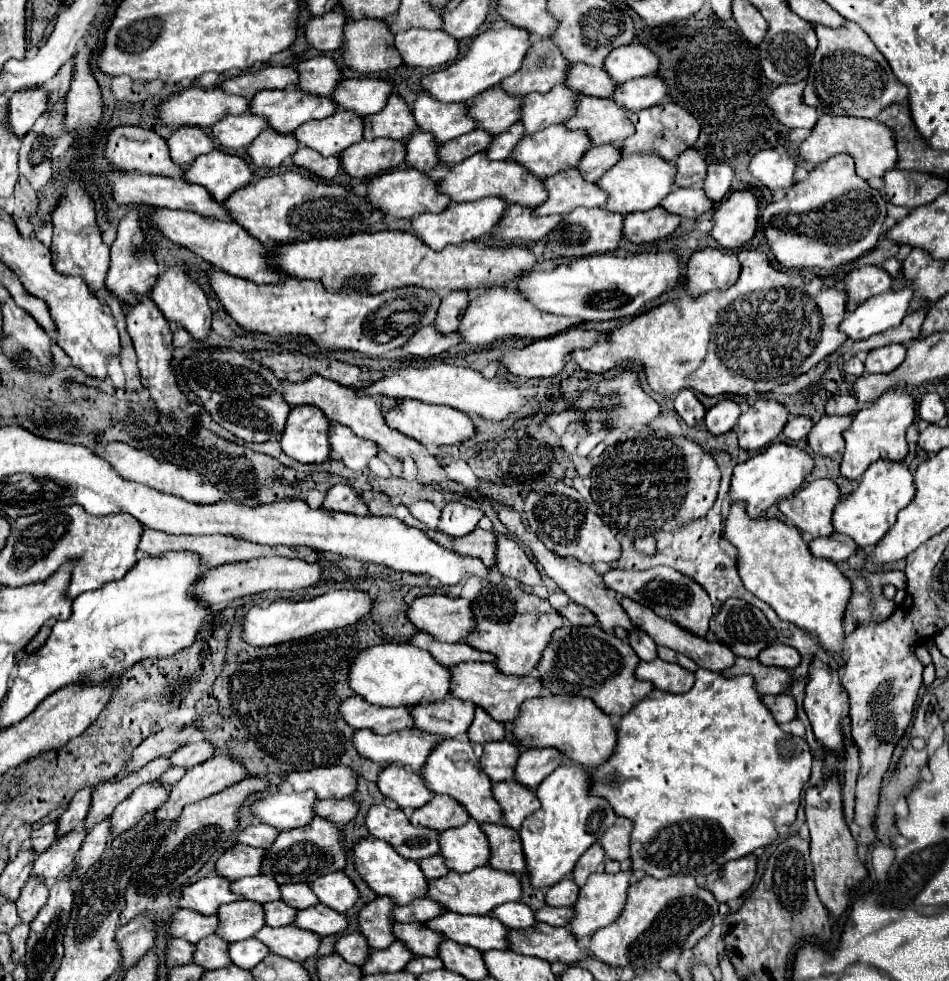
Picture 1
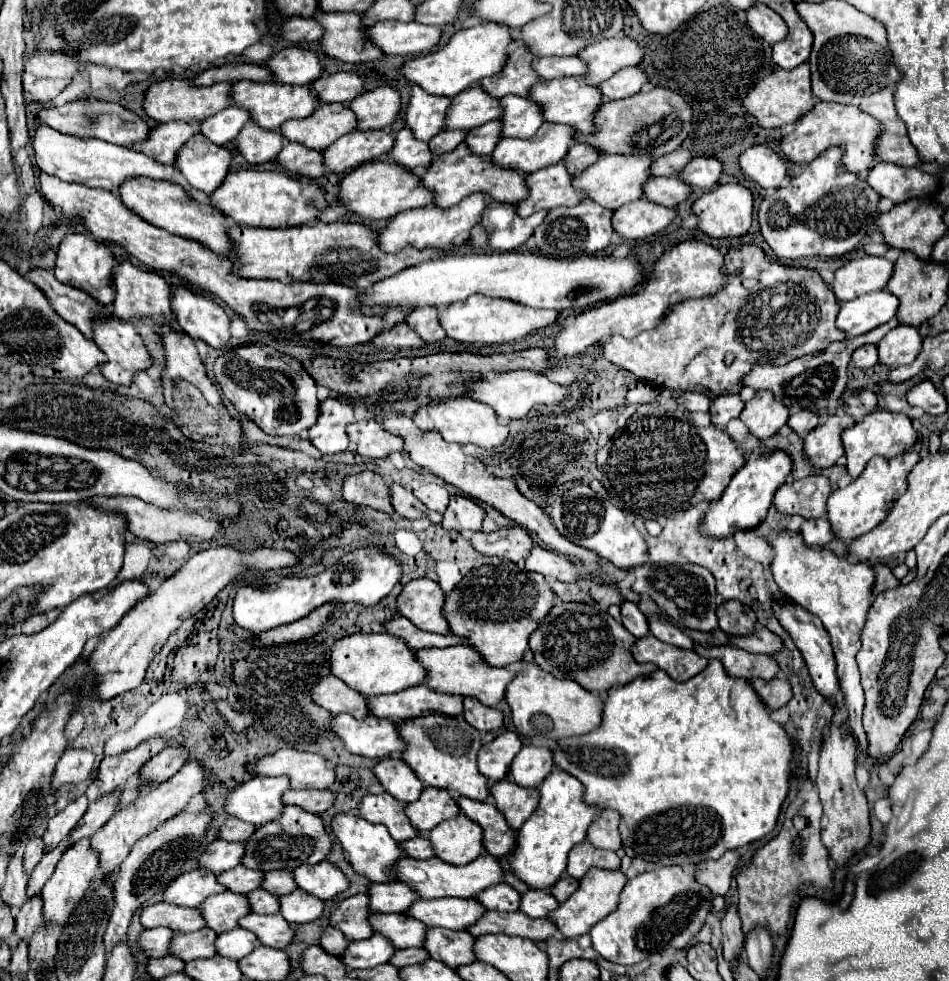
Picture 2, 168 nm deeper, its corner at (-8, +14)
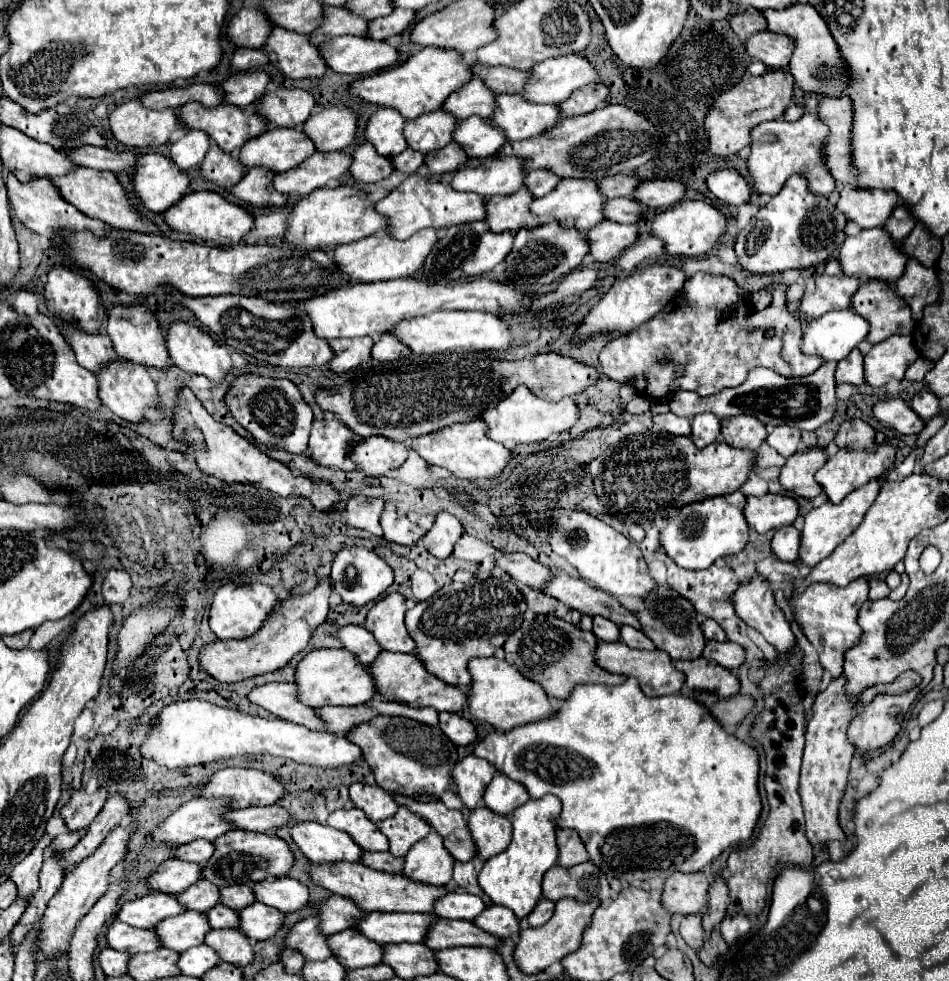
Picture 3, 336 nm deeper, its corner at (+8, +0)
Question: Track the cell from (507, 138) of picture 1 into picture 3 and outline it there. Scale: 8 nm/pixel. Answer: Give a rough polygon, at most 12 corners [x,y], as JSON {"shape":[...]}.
{"shape":[[450,142],[426,154],[430,174],[456,172],[470,158],[464,148]]}

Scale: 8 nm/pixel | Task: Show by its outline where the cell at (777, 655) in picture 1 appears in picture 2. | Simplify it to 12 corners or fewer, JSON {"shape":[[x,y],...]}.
{"shape":[[766,628],[750,636],[728,636],[732,646],[754,654],[774,654],[782,640]]}

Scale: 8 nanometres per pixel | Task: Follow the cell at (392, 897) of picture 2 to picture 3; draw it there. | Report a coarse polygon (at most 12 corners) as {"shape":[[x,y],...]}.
{"shape":[[330,896],[318,910],[326,936],[354,928],[364,910],[346,896]]}

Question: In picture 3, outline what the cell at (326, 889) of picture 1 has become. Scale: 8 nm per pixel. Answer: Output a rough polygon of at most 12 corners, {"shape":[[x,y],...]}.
{"shape":[[294,878],[254,884],[256,900],[282,912],[308,906],[310,890]]}

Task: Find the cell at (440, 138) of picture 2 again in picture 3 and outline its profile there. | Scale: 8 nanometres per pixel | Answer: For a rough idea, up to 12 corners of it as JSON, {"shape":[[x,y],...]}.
{"shape":[[406,148],[394,162],[396,170],[412,174],[422,166],[424,154]]}

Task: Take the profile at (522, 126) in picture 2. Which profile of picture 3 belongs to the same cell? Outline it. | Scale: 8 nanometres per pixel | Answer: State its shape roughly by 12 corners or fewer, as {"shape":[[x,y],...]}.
{"shape":[[490,118],[458,124],[454,142],[470,158],[496,156],[508,140]]}

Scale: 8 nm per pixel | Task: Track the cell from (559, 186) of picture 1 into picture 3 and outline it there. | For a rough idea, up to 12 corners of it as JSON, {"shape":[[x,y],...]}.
{"shape":[[526,186],[510,196],[486,198],[492,232],[538,226]]}

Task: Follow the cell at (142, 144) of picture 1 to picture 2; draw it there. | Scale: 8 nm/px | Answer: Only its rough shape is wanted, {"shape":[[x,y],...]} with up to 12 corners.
{"shape":[[102,100],[44,106],[54,130],[118,146],[150,132],[140,116]]}

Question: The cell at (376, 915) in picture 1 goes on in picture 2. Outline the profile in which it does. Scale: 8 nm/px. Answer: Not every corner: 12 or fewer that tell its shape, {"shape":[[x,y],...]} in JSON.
{"shape":[[356,894],[332,908],[330,926],[344,938],[364,940],[368,896]]}

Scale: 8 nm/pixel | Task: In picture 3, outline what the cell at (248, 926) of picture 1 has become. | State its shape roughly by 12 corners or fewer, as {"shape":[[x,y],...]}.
{"shape":[[188,910],[154,930],[164,948],[184,952],[212,930],[204,912]]}

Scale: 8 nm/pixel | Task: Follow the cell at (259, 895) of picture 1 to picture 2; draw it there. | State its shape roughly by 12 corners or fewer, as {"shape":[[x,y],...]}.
{"shape":[[246,866],[218,874],[220,884],[234,894],[260,888],[260,870]]}

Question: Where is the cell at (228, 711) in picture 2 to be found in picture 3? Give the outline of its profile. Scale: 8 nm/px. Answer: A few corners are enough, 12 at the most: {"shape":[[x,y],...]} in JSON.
{"shape":[[202,700],[158,714],[142,752],[166,768],[272,754],[362,760],[342,734]]}

